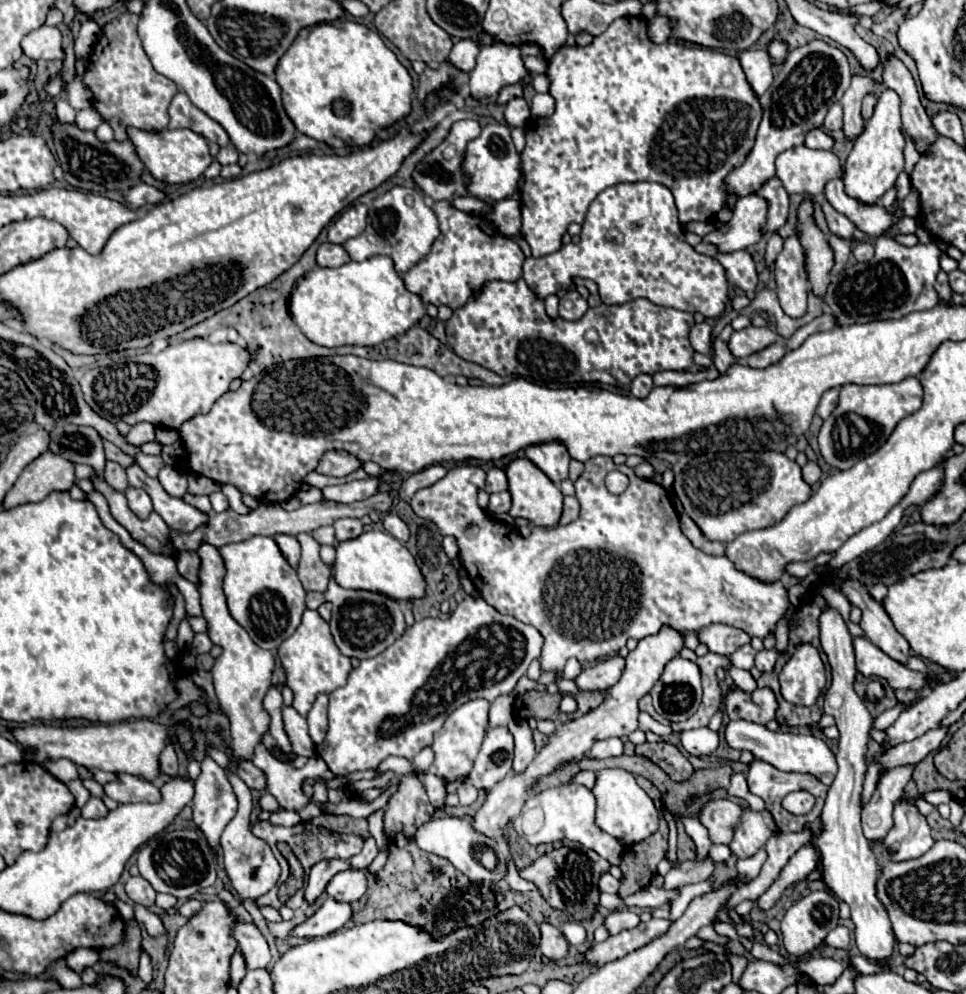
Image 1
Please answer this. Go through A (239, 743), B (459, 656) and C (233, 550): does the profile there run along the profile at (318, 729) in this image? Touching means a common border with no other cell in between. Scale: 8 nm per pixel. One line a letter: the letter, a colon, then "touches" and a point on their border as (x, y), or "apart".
A: apart
B: touches (327, 721)
C: apart

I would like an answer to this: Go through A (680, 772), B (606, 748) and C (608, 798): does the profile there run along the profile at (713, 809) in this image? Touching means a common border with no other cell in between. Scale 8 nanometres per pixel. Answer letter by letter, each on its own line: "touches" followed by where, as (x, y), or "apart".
A: apart
B: apart
C: apart

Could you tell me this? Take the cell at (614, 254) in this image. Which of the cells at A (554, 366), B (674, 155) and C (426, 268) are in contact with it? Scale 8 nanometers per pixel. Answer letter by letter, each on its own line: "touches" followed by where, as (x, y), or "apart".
A: touches (652, 302)
B: touches (639, 181)
C: touches (522, 267)

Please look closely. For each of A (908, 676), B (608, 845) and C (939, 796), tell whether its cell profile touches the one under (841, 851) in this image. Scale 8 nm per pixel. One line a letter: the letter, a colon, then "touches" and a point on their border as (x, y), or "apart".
A: touches (854, 655)
B: apart
C: apart

